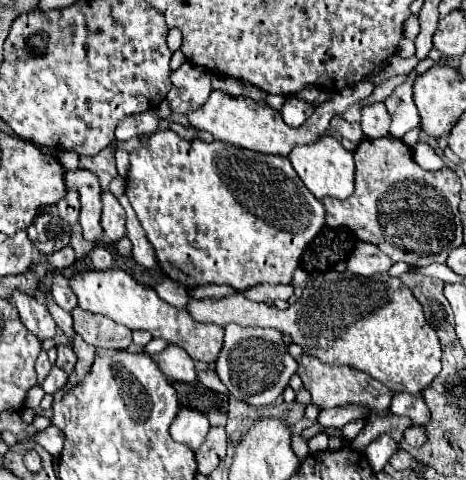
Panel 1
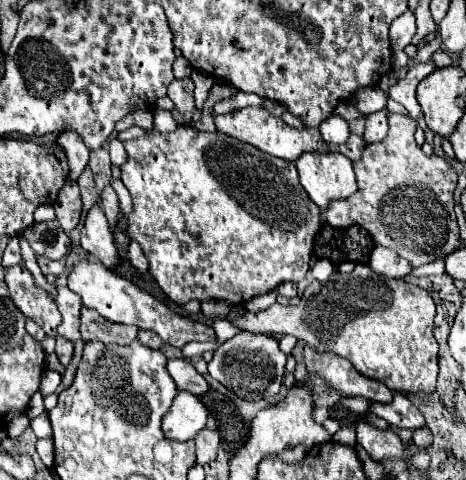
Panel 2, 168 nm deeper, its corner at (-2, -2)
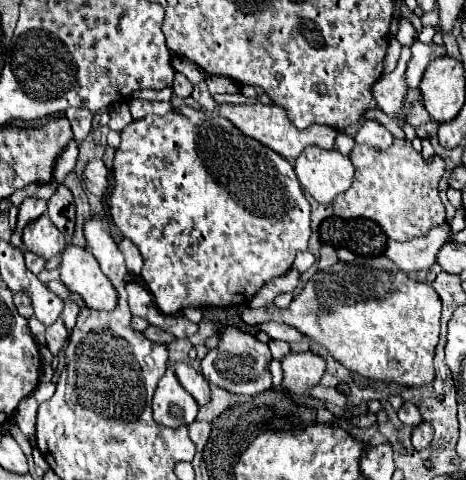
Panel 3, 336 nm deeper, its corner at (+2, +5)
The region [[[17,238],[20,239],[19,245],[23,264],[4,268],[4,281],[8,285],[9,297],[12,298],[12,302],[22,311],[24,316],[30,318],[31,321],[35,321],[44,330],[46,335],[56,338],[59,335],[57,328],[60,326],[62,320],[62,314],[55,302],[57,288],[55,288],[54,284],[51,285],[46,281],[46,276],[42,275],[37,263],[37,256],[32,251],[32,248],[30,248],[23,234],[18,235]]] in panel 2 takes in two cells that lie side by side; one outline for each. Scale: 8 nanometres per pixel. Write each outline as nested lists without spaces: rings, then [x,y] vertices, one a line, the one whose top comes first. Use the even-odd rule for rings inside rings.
[[[23,234],[17,236],[20,245],[20,253],[22,254],[23,265],[32,273],[34,280],[37,283],[37,286],[44,288],[47,293],[50,294],[52,298],[55,298],[57,295],[57,288],[55,288],[54,284],[51,285],[48,281],[46,281],[46,276],[42,275],[41,269],[37,263],[37,256],[30,248],[28,241],[23,237]]]
[[[23,264],[4,268],[4,281],[8,285],[9,297],[24,316],[40,326],[49,337],[59,335],[58,326],[62,314],[58,310],[55,298],[37,286],[32,273]]]

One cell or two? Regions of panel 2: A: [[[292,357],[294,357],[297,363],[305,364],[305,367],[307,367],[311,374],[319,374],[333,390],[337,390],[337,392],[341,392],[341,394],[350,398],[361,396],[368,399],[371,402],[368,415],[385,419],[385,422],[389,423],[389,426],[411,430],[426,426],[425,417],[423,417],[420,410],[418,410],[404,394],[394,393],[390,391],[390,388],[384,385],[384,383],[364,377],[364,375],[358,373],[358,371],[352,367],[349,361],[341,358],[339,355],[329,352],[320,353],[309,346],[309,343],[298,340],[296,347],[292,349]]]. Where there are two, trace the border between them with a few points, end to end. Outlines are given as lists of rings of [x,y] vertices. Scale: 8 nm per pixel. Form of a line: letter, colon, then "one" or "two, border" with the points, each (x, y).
A: two, border (394, 393), (389, 402), (371, 402)

